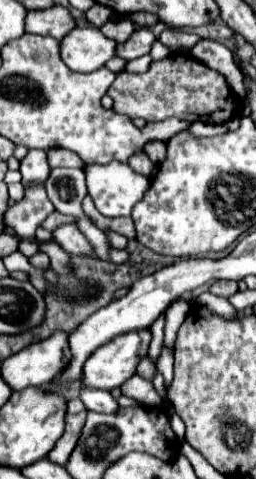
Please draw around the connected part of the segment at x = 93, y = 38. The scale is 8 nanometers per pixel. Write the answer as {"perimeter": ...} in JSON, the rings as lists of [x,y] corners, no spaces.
{"perimeter":[[[78,26],[62,38],[62,60],[74,72],[94,72],[116,56],[116,42],[94,26]]]}

